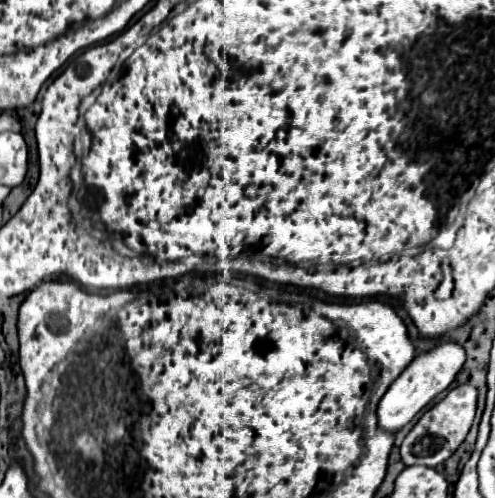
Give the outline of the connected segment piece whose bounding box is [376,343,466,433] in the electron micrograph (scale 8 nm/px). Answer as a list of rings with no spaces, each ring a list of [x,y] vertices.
[[[442,343],[436,349],[422,353],[420,357],[416,357],[400,375],[398,379],[390,385],[390,389],[386,391],[386,395],[380,399],[378,405],[378,427],[384,431],[400,431],[408,421],[414,419],[414,415],[426,407],[438,393],[442,393],[456,377],[456,373],[462,369],[466,361],[466,353],[460,345],[456,343]]]

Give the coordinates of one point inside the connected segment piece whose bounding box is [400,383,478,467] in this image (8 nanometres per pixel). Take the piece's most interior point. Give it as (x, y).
(438, 434)

